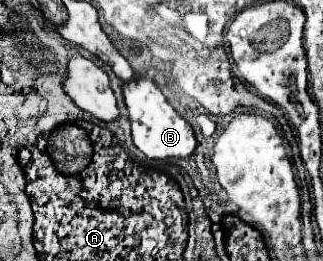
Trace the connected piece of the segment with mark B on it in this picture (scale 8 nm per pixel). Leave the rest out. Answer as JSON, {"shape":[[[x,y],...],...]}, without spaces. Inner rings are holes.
{"shape":[[[136,78],[124,84],[126,106],[130,112],[132,122],[132,140],[144,156],[152,160],[166,160],[166,158],[182,158],[190,156],[196,150],[196,136],[194,128],[166,102],[160,88],[148,78]]]}

